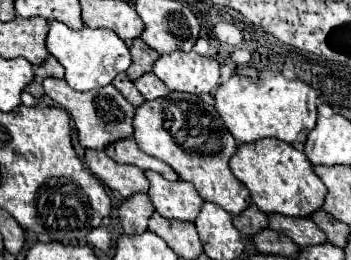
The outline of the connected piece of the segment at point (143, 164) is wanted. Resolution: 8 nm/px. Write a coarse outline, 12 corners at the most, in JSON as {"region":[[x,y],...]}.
{"region":[[121,140],[105,148],[119,164],[159,172],[171,182],[179,180],[175,170],[159,158],[145,154],[135,140]]}

